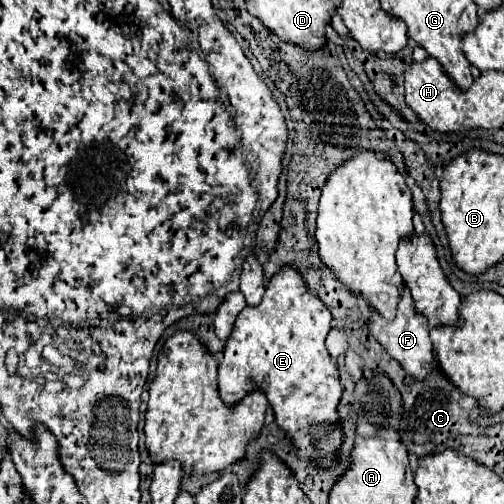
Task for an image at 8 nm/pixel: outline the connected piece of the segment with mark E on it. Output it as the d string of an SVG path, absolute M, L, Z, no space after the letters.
M284 267L282 273L270 279L262 303L258 307L244 307L238 315L218 367L220 397L226 401L226 405L236 405L248 393L262 391L274 411L276 423L290 435L298 455L320 469L330 469L338 465L338 451L344 443L342 427L338 425L338 403L344 387L340 385L338 367L332 363L324 345L330 331L330 321L330 311L316 295L306 289L300 273L292 267Z

